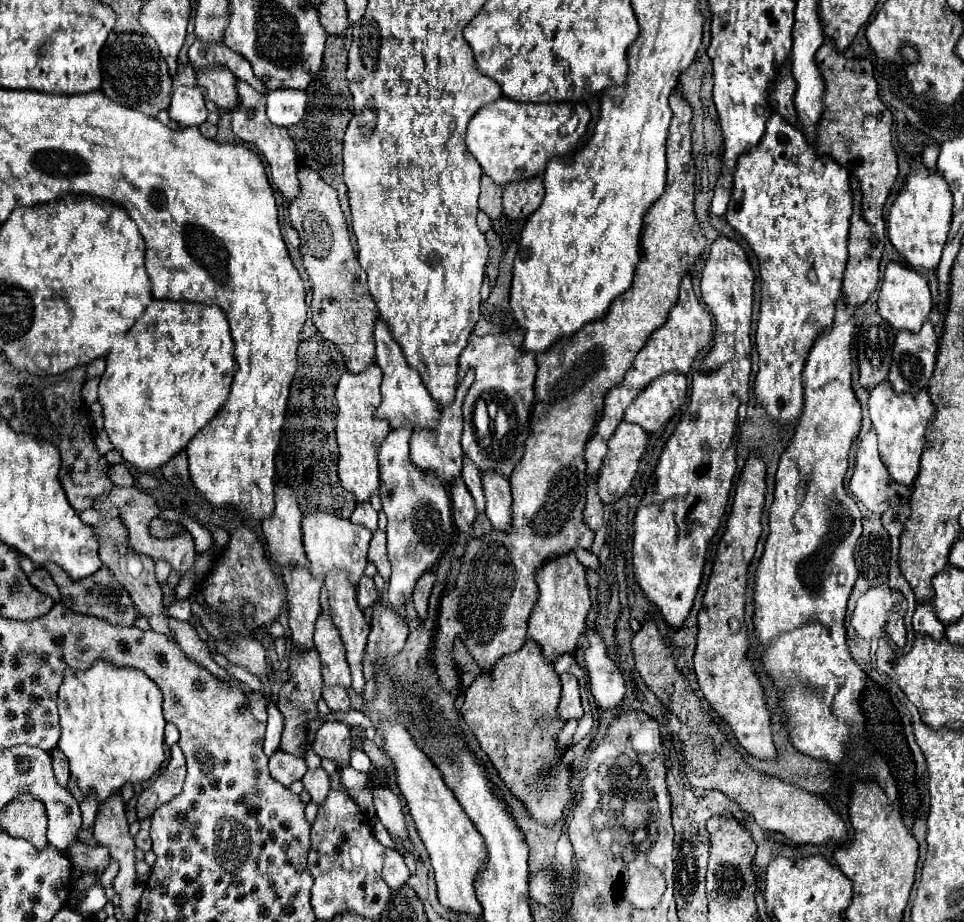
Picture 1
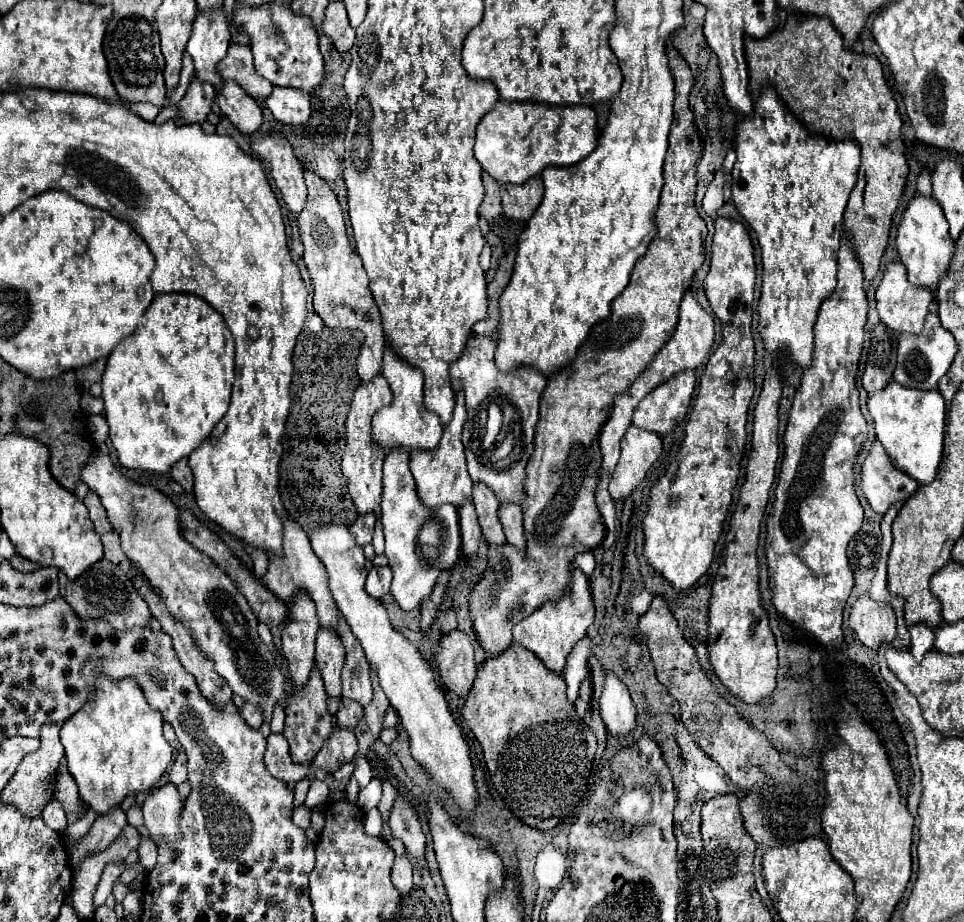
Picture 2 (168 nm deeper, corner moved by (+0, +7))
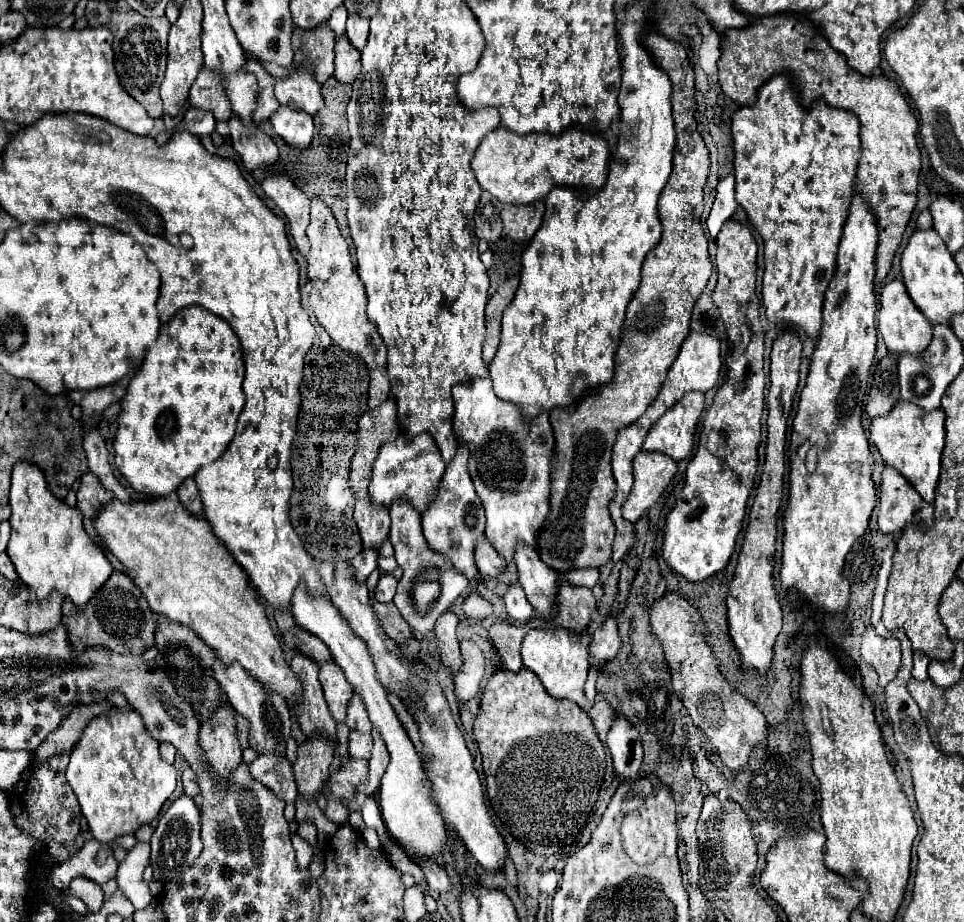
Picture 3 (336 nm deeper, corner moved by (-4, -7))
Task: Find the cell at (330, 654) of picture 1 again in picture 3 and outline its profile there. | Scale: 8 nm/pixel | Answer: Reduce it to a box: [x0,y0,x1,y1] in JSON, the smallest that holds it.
[320,662,352,720]

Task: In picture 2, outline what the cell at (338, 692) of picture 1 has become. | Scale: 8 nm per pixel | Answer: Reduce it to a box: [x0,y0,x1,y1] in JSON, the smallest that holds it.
[336,698,362,730]

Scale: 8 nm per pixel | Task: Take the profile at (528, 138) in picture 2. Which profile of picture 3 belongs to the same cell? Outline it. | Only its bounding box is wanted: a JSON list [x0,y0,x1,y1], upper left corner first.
[472,128,608,204]

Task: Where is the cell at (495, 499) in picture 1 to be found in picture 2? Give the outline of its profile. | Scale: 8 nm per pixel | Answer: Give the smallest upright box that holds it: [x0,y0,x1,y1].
[498,504,524,548]

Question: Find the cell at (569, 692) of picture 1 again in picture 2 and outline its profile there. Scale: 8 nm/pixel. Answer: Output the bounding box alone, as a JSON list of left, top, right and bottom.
[562,636,590,702]

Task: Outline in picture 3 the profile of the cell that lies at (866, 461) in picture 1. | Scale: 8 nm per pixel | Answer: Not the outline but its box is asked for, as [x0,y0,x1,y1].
[878,466,934,534]

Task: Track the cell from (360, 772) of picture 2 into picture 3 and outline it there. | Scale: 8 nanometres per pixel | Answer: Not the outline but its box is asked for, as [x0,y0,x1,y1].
[362,796,390,844]

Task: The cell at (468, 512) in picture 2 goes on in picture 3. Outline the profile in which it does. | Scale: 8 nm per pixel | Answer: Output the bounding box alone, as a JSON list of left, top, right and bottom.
[476,538,506,578]

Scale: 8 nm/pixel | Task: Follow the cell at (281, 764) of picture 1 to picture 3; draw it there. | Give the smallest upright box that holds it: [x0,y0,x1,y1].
[248,754,298,802]

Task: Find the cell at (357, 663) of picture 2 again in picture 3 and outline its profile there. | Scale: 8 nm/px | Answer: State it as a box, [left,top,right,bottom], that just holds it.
[346,696,372,734]

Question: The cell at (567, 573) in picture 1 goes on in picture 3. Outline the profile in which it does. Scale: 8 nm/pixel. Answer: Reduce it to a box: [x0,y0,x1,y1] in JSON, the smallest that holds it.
[522,630,590,710]

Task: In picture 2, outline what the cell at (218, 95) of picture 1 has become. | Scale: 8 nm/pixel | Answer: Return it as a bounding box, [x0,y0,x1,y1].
[214,80,262,134]

